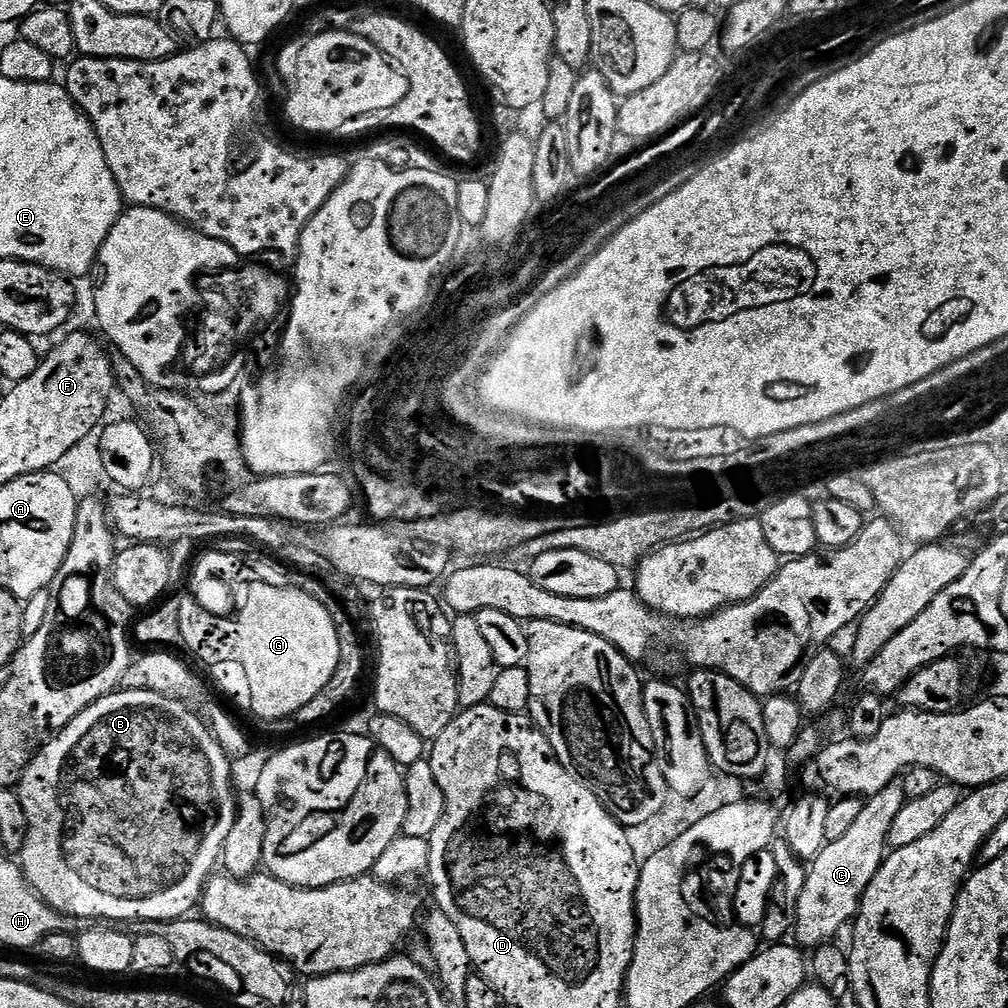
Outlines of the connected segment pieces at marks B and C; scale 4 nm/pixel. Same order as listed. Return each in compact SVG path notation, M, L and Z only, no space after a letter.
M148 689L117 690L79 712L61 732L55 733L32 757L18 780L20 805L28 823L28 839L24 841L22 849L22 857L24 856L22 871L34 891L50 907L64 913L65 916L88 920L84 922L120 922L116 920L167 922L187 917L191 913L188 911L195 904L197 907L201 903L204 885L208 883L221 863L224 843L237 816L230 798L234 764L216 740L211 727L203 719L200 721L188 707L189 705L183 700L173 696L163 696L162 693L154 693Z
M900 782L887 784L878 794L867 797L862 814L858 814L850 830L846 830L842 838L827 841L815 860L807 865L805 885L794 911L795 943L801 949L815 950L829 943L833 939L832 935L855 917L866 886L870 886L880 863L884 861L890 826L898 810L902 810L905 799L904 786Z

